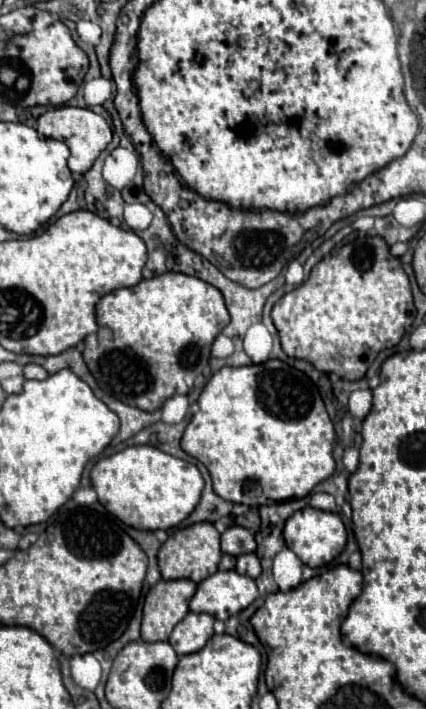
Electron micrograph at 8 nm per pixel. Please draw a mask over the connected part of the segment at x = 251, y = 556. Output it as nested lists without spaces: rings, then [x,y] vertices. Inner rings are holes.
[[[245,553],[245,555],[237,557],[235,571],[241,573],[241,575],[249,575],[249,577],[257,579],[261,575],[261,563],[259,563],[259,559],[257,559],[255,553]]]

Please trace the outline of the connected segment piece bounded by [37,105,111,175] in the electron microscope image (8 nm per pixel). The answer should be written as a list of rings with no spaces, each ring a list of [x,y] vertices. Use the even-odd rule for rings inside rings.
[[[59,107],[59,109],[49,109],[47,113],[43,113],[37,119],[37,131],[45,137],[63,141],[69,151],[71,151],[71,161],[69,161],[69,169],[73,173],[85,173],[89,171],[89,167],[93,165],[93,161],[101,155],[101,151],[109,145],[111,141],[111,127],[109,123],[101,117],[95,115],[91,109],[81,109],[81,107]]]

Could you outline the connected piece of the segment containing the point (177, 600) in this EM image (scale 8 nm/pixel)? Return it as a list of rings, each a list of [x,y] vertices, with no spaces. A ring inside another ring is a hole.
[[[191,579],[159,581],[149,589],[143,605],[143,641],[167,641],[173,627],[189,613],[189,599],[195,595],[197,583]]]

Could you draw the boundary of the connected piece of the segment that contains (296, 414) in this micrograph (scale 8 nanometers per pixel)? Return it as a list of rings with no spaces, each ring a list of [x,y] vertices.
[[[269,359],[261,365],[219,369],[205,385],[197,405],[199,411],[191,417],[183,433],[181,449],[209,469],[213,489],[225,501],[259,507],[291,497],[301,499],[335,471],[335,427],[325,411],[323,399],[305,373],[283,361]]]

